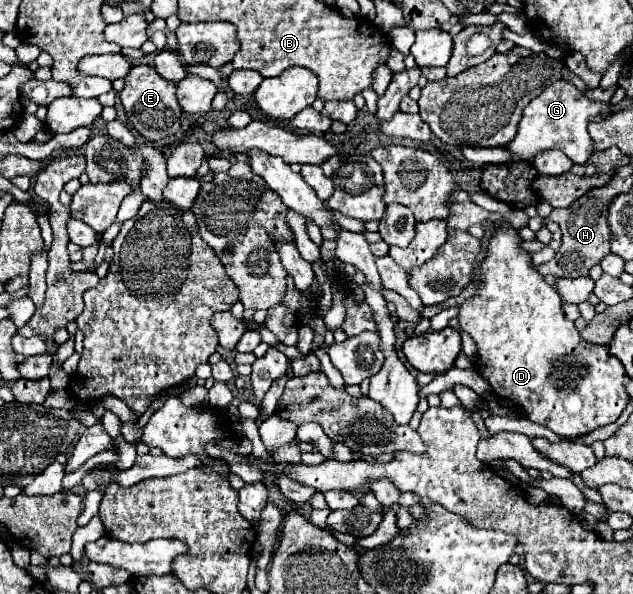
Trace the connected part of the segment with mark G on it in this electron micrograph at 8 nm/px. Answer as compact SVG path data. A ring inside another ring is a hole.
M557 81L553 85L549 85L539 97L535 97L525 109L523 109L523 117L517 129L517 135L509 141L509 145L503 145L513 159L517 161L533 161L535 155L539 155L541 151L549 151L549 149L559 149L563 151L573 163L585 163L593 153L593 139L587 131L587 123L589 119L601 115L611 115L613 113L613 105L611 103L599 103L589 99L583 91L579 91L573 83L569 81Z

